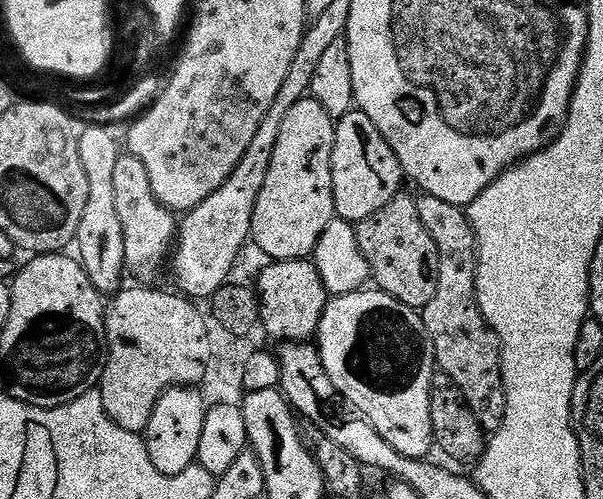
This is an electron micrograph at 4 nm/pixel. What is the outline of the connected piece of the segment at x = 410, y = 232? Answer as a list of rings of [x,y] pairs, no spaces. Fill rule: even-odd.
[[[401,192],[390,200],[390,204],[378,208],[374,216],[366,216],[366,220],[355,223],[358,236],[358,248],[362,248],[362,256],[366,256],[366,264],[372,269],[371,281],[381,290],[385,290],[394,300],[406,304],[412,310],[423,311],[430,300],[434,300],[434,292],[438,292],[438,248],[434,248],[434,240],[430,240],[430,232],[422,225],[418,217],[418,204],[413,195]]]

